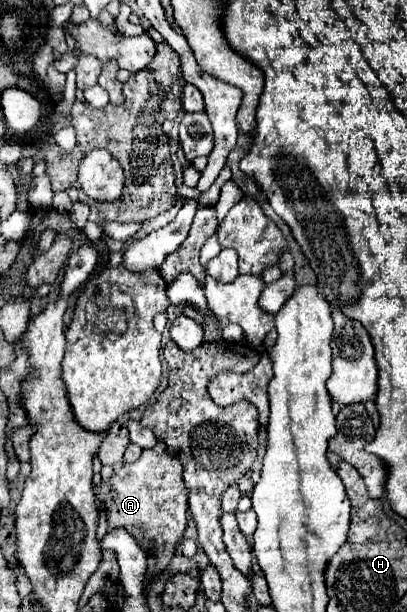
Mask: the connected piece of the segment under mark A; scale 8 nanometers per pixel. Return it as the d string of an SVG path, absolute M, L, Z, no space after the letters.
M157 442L153 448L143 450L141 458L133 464L117 468L109 482L101 482L101 486L95 488L95 494L97 500L105 498L107 502L109 528L127 528L143 548L147 548L149 540L155 540L155 574L163 572L187 528L187 486L183 482L183 466L179 458L167 454L165 444Z

